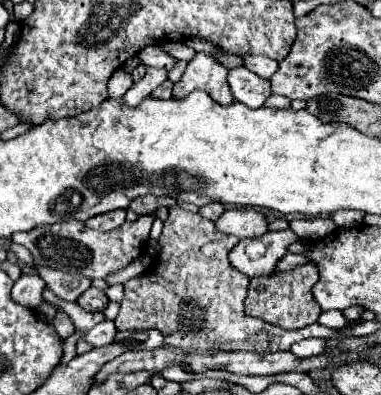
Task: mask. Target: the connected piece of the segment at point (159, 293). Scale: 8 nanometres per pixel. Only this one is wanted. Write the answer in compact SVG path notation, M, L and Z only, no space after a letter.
M179 206L169 208L169 218L163 222L163 232L159 236L159 254L151 266L149 272L145 272L139 278L133 278L123 284L125 296L121 300L121 310L117 314L115 328L117 332L125 330L137 330L137 328L155 328L165 336L163 346L179 348L181 352L189 354L193 350L201 352L285 352L291 348L291 344L301 342L305 338L333 338L337 336L337 330L329 330L321 324L311 324L301 330L283 330L273 324L267 324L263 320L251 318L243 310L243 300L247 296L247 282L249 278L239 274L235 268L231 268L227 254L239 240L235 236L225 236L223 232L217 232L215 222L205 220L199 214L187 212Z

